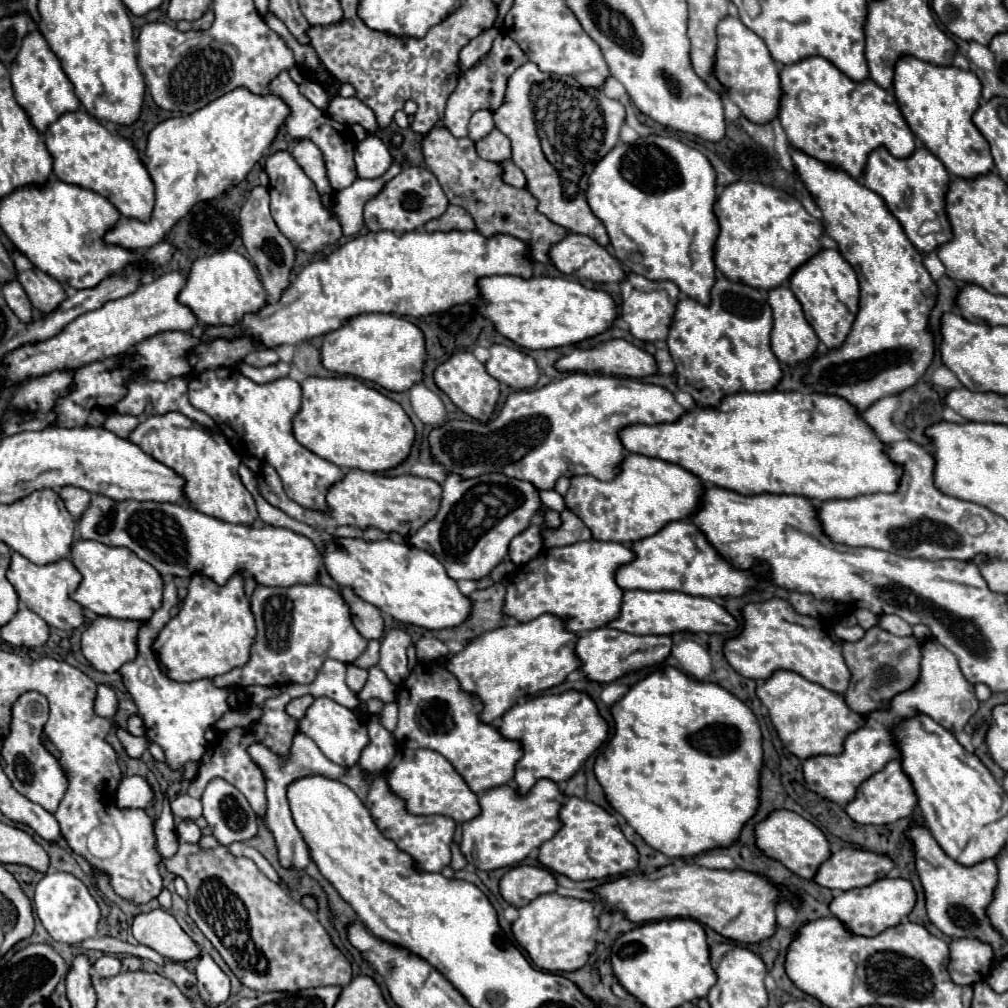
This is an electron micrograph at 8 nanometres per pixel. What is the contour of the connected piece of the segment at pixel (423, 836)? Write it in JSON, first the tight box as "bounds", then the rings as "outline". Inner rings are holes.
{"bounds":[365,777,455,871],"outline":[[[377,777],[371,785],[371,791],[367,795],[365,801],[367,809],[371,811],[373,821],[377,823],[379,831],[395,841],[399,845],[399,849],[407,851],[413,861],[415,867],[421,871],[441,871],[443,867],[447,867],[451,863],[451,841],[453,841],[453,831],[455,831],[455,821],[443,815],[411,815],[405,811],[405,803],[403,799],[399,799],[397,795],[393,795],[387,787],[387,783]]]}

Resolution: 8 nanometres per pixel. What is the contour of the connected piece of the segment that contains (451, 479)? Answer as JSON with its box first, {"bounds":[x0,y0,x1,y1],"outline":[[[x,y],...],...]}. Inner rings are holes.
{"bounds":[409,475,539,579],"outline":[[[449,475],[443,483],[443,497],[437,515],[427,521],[409,543],[425,549],[443,561],[451,579],[483,579],[505,559],[509,541],[519,535],[539,511],[539,491],[527,483],[505,475],[481,475],[463,481],[459,475]]]}

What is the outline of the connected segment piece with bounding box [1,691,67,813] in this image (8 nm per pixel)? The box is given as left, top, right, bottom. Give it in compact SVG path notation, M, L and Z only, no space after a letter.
M29 691L29 693L21 695L13 705L11 733L9 733L9 737L3 739L1 757L5 761L3 769L5 769L7 777L11 779L13 787L29 801L33 801L33 803L41 805L45 811L53 813L67 789L67 777L65 777L61 765L57 763L57 759L41 745L41 733L43 733L43 725L47 723L47 717L49 717L49 703L41 693Z

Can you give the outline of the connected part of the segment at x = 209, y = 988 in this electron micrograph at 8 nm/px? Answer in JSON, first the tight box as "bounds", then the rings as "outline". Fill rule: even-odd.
{"bounds":[195,953,231,1005],"outline":[[[201,953],[201,957],[197,957],[195,975],[197,975],[199,995],[207,1005],[219,1005],[227,1001],[231,991],[229,977],[217,967],[217,963],[207,953]]]}

